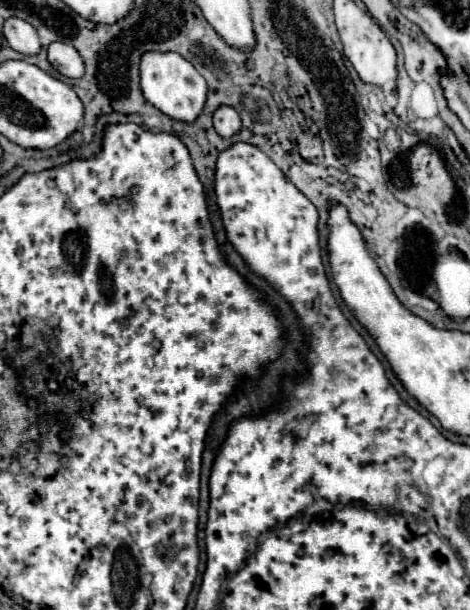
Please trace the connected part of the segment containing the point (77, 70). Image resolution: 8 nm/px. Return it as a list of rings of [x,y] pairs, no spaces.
[[[53,42],[49,46],[49,62],[51,66],[65,78],[81,78],[85,74],[85,64],[81,54],[65,44],[65,42]]]

